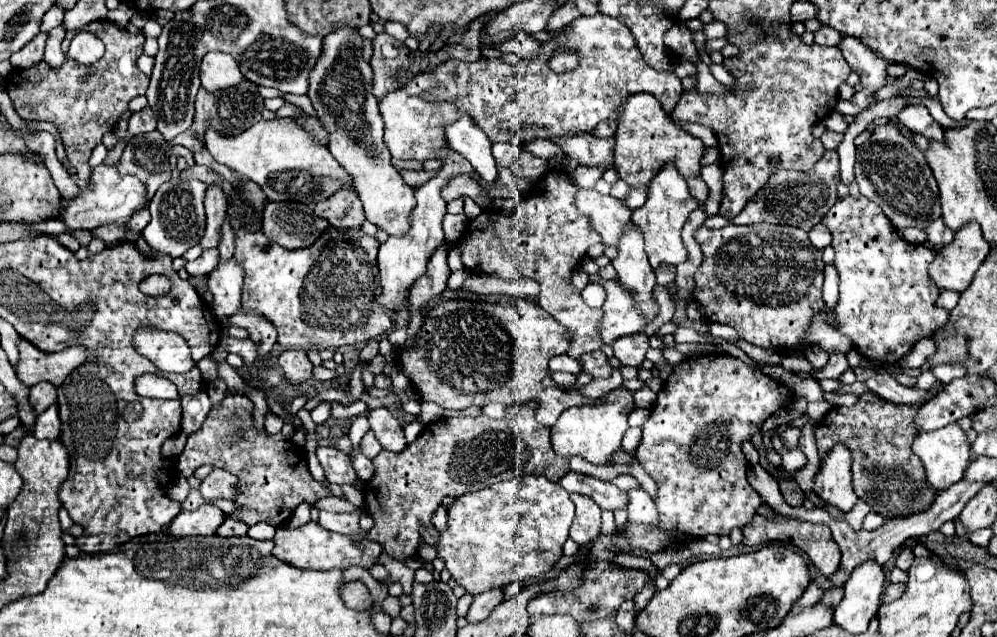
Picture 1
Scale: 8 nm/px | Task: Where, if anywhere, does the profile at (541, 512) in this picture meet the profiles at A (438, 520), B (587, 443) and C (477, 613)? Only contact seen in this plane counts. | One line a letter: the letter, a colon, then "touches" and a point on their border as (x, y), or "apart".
A: touches (446, 522)
B: apart
C: touches (488, 590)

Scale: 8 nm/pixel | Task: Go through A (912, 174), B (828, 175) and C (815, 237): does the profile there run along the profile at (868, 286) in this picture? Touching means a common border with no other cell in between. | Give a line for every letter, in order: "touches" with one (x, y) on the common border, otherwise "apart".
A: touches (882, 210)
B: touches (828, 209)
C: touches (828, 230)

